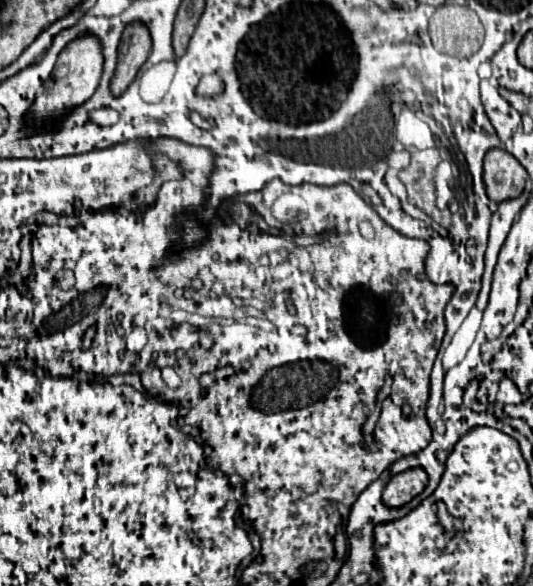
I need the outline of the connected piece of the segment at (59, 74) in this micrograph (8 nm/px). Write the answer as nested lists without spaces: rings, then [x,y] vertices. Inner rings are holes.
[[[84,34],[68,42],[66,48],[60,52],[50,78],[44,82],[44,88],[38,92],[34,100],[34,108],[30,108],[30,120],[38,124],[42,118],[56,118],[62,112],[66,112],[66,108],[84,104],[98,88],[102,68],[104,68],[102,42],[94,34]]]

